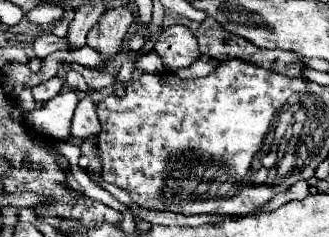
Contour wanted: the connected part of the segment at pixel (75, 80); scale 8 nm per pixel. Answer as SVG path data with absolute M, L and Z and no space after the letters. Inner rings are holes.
M70 71L68 77L66 77L66 83L68 83L72 89L76 89L76 91L88 91L88 85L86 85L86 81L84 81L84 77L82 77L80 73Z

